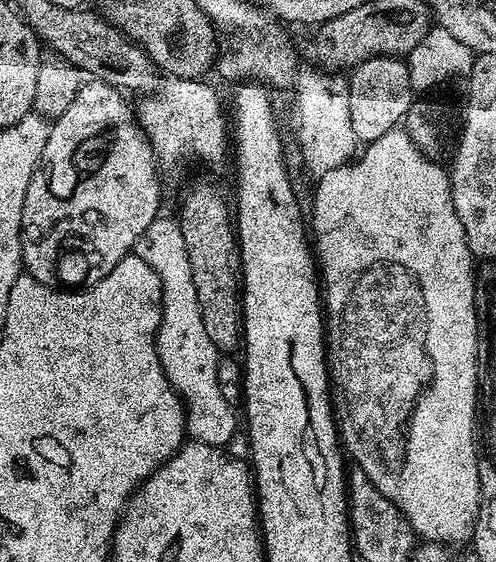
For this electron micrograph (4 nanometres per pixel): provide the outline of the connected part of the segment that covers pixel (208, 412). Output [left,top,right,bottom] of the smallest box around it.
[134,216,236,448]

